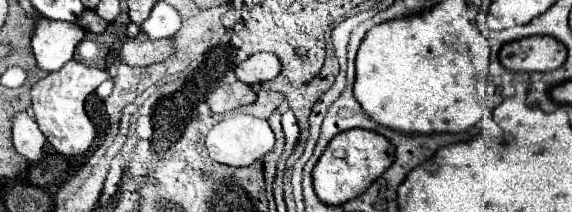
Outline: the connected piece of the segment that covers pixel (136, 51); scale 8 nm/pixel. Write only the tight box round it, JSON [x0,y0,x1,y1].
[119,34,173,66]

